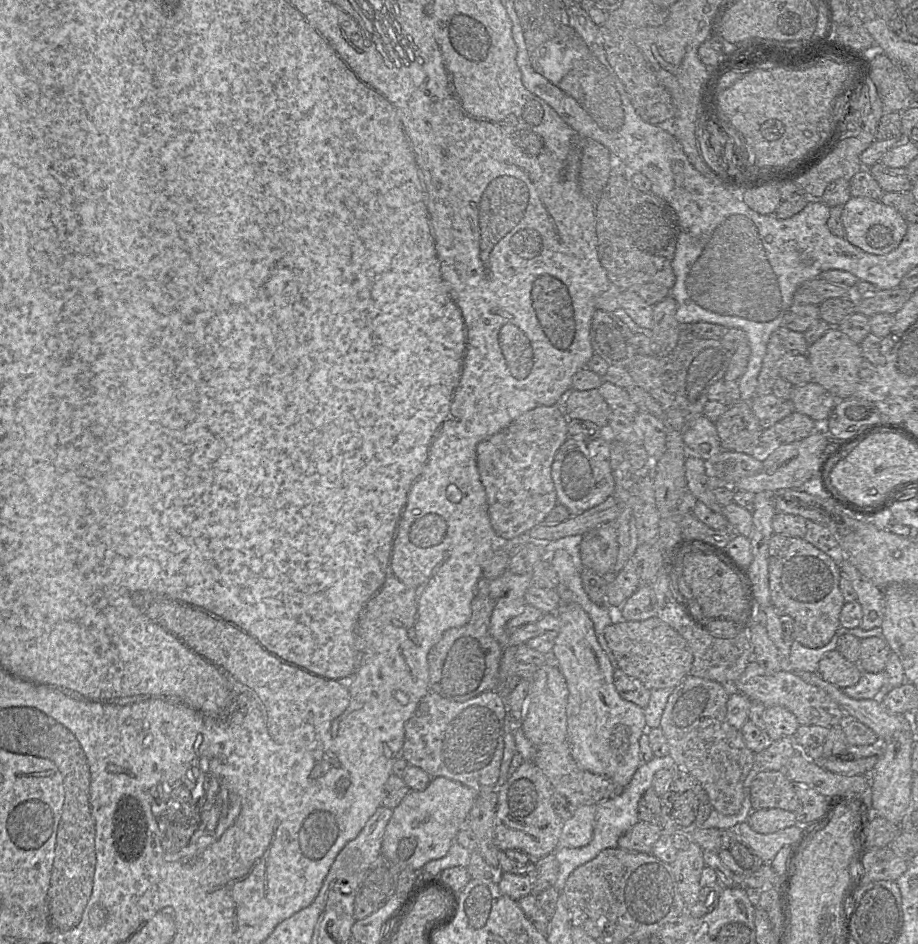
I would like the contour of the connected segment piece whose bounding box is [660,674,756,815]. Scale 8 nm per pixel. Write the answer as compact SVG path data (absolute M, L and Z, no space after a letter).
M689 674L668 698L660 729L667 739L675 767L699 781L713 809L723 815L735 815L744 800L744 781L756 768L756 754L747 748L741 732L728 722L728 698L727 686Z

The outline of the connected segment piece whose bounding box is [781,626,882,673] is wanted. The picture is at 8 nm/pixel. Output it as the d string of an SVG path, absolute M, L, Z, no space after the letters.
M840 626L830 642L818 649L804 647L794 640L791 644L789 656L786 658L781 656L781 670L789 672L817 673L821 658L825 653L836 649L839 637L844 634L852 634L859 639L882 637L882 629L881 627L876 627L871 630L862 630L860 627L843 628Z

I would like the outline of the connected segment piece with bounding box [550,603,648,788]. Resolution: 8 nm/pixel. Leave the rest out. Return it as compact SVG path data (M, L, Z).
M569 603L561 604L556 614L560 619L560 631L550 658L558 666L568 687L567 743L571 755L581 769L607 777L615 785L625 788L642 764L639 740L648 729L644 709L624 700L617 692L613 683L614 669L598 642L588 613L579 604Z

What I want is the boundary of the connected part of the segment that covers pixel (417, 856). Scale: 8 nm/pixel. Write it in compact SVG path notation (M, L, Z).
M446 777L432 778L427 788L410 792L393 809L382 840L381 854L401 869L422 870L431 860L444 857L461 828L466 826L477 792Z

